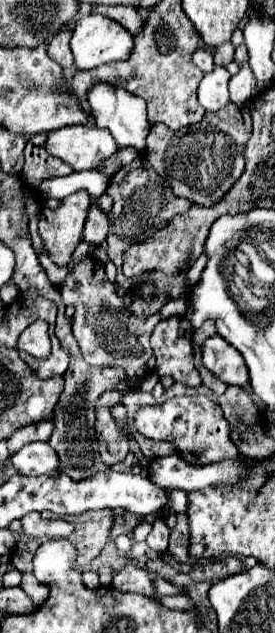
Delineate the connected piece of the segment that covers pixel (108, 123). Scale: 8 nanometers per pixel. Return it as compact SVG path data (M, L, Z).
M94 82L92 88L88 90L88 104L90 104L90 114L96 120L98 128L108 128L118 144L118 148L134 146L136 150L144 152L146 148L146 136L150 130L150 122L146 118L146 102L114 84L106 82Z

